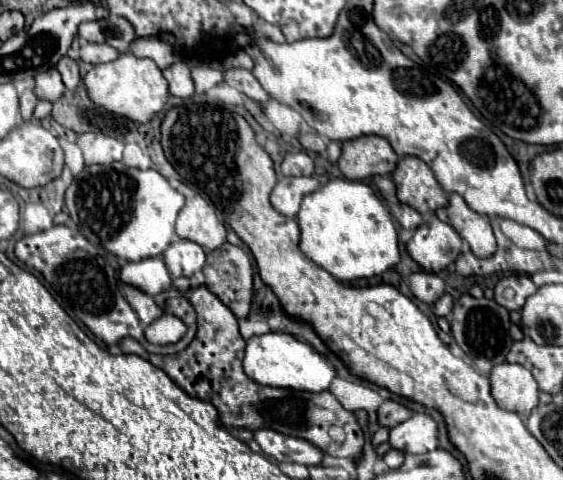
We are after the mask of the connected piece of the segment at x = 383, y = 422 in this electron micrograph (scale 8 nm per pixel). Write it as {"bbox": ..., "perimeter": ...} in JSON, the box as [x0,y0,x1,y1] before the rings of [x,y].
{"bbox":[378,401,412,429],"perimeter":[[[384,401],[378,409],[378,425],[390,429],[390,427],[406,421],[410,415],[412,415],[412,411],[406,409],[404,405],[400,405],[396,401]]]}

